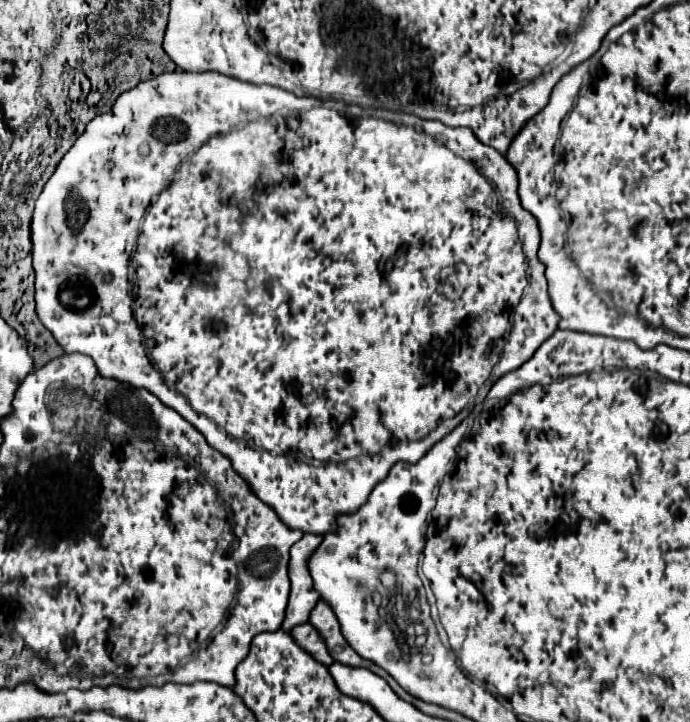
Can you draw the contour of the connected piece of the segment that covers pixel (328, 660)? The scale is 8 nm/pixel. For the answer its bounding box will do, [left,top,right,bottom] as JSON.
[292,623,334,665]

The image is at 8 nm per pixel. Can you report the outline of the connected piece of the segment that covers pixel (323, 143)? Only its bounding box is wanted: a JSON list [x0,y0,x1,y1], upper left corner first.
[32,71,560,533]

